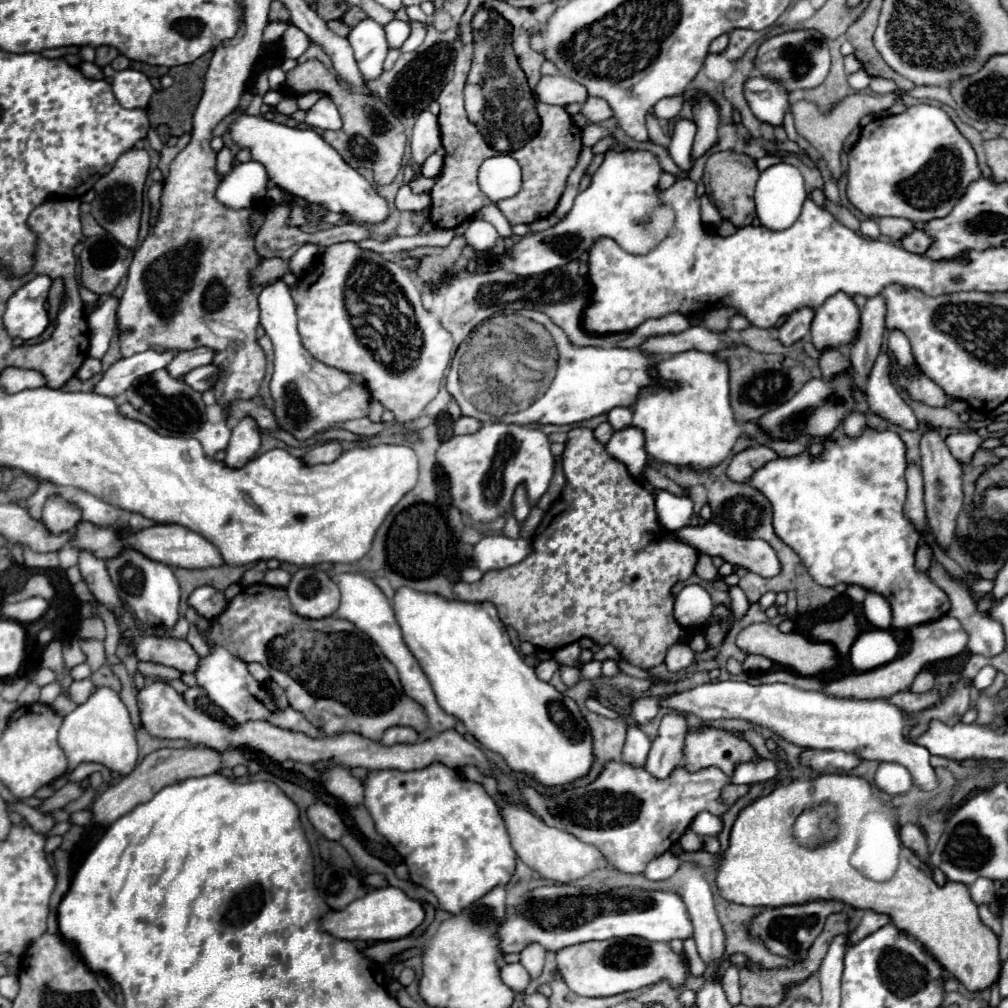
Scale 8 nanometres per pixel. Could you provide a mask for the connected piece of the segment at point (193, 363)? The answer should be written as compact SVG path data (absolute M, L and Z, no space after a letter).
M196 348L196 350L190 350L190 352L178 352L172 358L172 364L166 366L166 370L172 378L180 378L186 372L190 372L192 368L210 364L212 356L214 356L214 352L210 348Z

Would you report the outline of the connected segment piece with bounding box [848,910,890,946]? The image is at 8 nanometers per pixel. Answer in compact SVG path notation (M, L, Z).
M866 910L864 916L858 920L858 924L850 930L850 934L848 934L848 946L860 942L862 938L866 938L868 934L872 934L872 932L876 932L878 928L886 926L888 922L890 922L888 916L876 914L876 912L872 912L872 910Z

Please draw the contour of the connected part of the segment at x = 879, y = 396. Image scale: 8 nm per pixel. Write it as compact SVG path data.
M880 352L876 358L876 364L870 370L870 376L864 384L866 394L866 406L872 414L900 426L906 430L914 430L918 426L918 420L910 408L906 408L906 402L902 400L898 388L892 382L892 364L890 354Z

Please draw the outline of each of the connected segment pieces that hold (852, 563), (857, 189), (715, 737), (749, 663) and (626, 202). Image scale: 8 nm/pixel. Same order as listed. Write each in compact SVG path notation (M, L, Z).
M868 428L856 440L844 434L828 438L820 458L810 458L810 454L804 452L800 456L768 462L756 470L748 482L770 500L774 508L774 532L800 556L814 582L820 586L836 586L840 582L858 584L882 594L892 606L892 628L902 630L940 620L950 608L950 600L942 588L938 588L926 572L918 572L914 566L920 534L914 530L912 522L904 518L906 464L904 442L898 434Z
M916 104L902 114L882 116L862 128L862 134L848 154L848 186L846 194L854 208L858 208L868 218L896 216L908 218L912 222L928 222L934 218L944 218L952 212L966 188L982 178L976 152L972 144L960 134L956 124L940 106Z
M702 726L698 730L690 730L684 746L684 766L694 772L708 766L718 766L726 774L732 774L738 762L754 760L758 754L752 744L744 738L734 736L728 730L718 730L710 726Z
M750 654L744 660L744 670L746 672L768 672L772 668L772 664L774 662L768 660L766 656L754 656L754 654Z
M612 148L606 150L604 162L592 174L590 186L576 196L572 210L556 226L544 232L524 236L520 242L514 244L512 272L518 276L532 276L532 274L548 272L552 268L560 268L568 264L568 260L578 260L580 254L590 252L598 238L612 238L620 244L620 248L624 248L630 254L644 254L656 248L656 244L660 244L660 240L664 240L664 236L668 236L668 232L672 232L674 228L672 208L668 208L666 204L660 204L660 198L658 198L658 180L662 172L664 170L660 166L658 156L648 150L634 150L634 148L628 148L624 152L616 152Z

